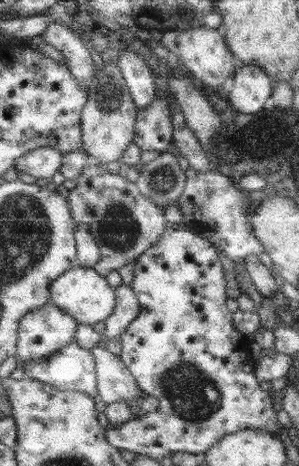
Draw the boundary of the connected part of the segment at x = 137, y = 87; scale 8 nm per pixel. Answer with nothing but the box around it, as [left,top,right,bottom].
[118,46,156,110]

